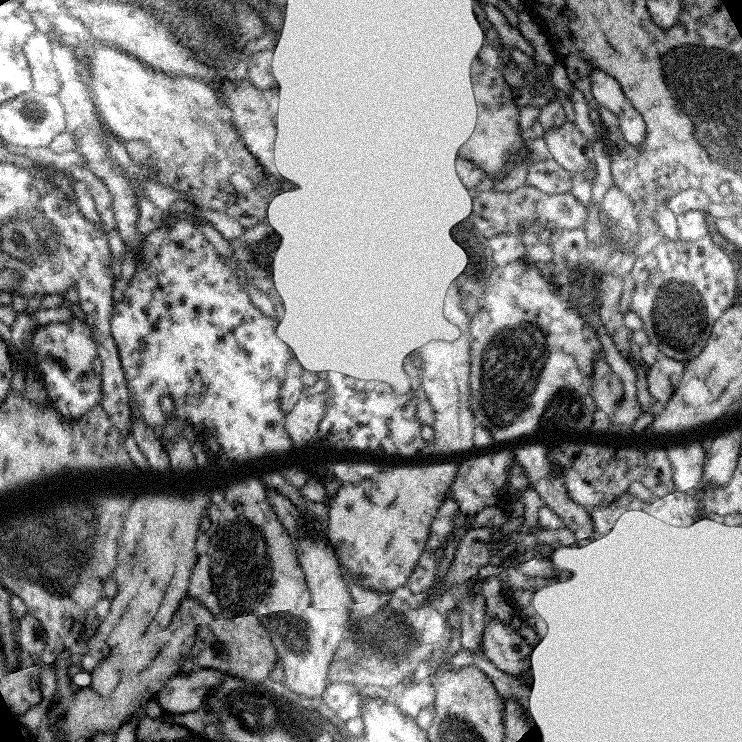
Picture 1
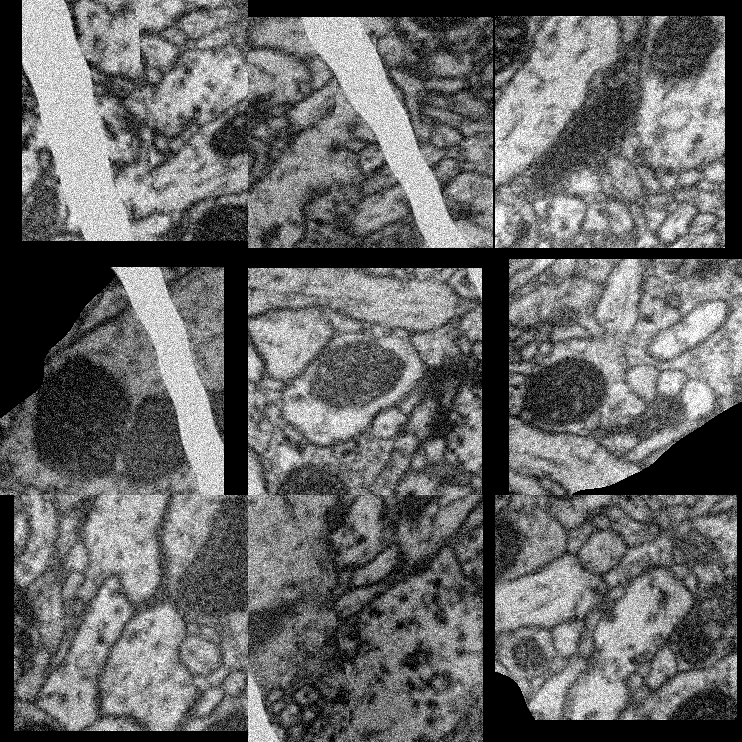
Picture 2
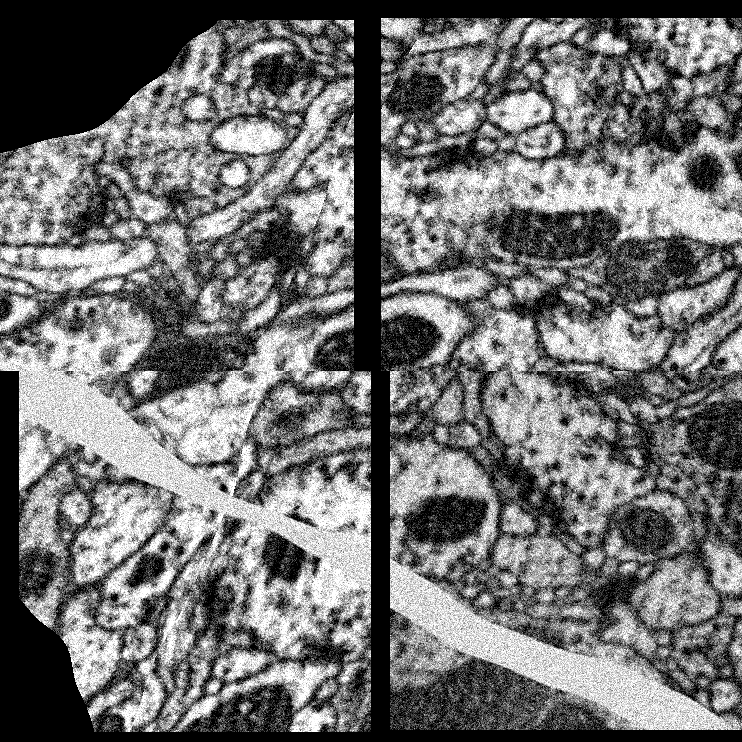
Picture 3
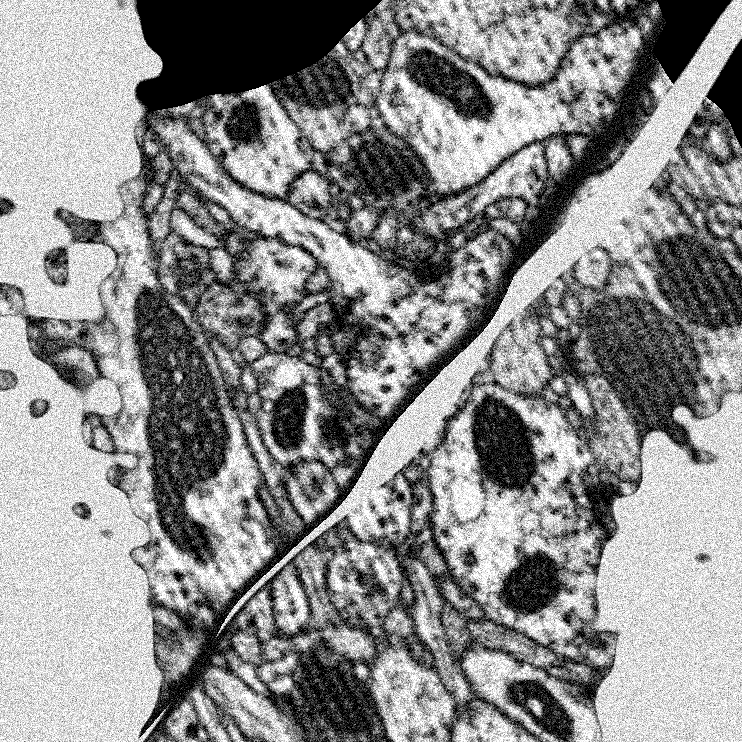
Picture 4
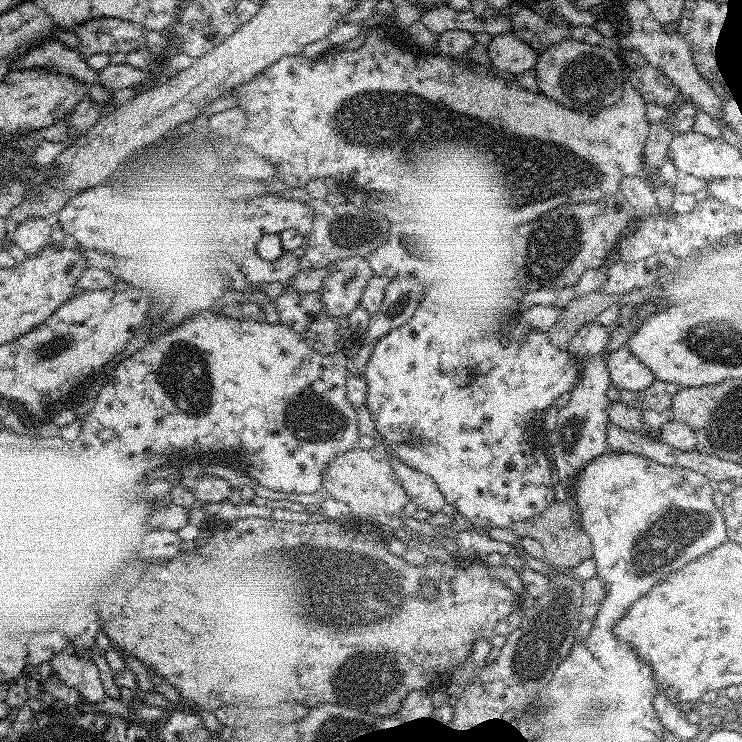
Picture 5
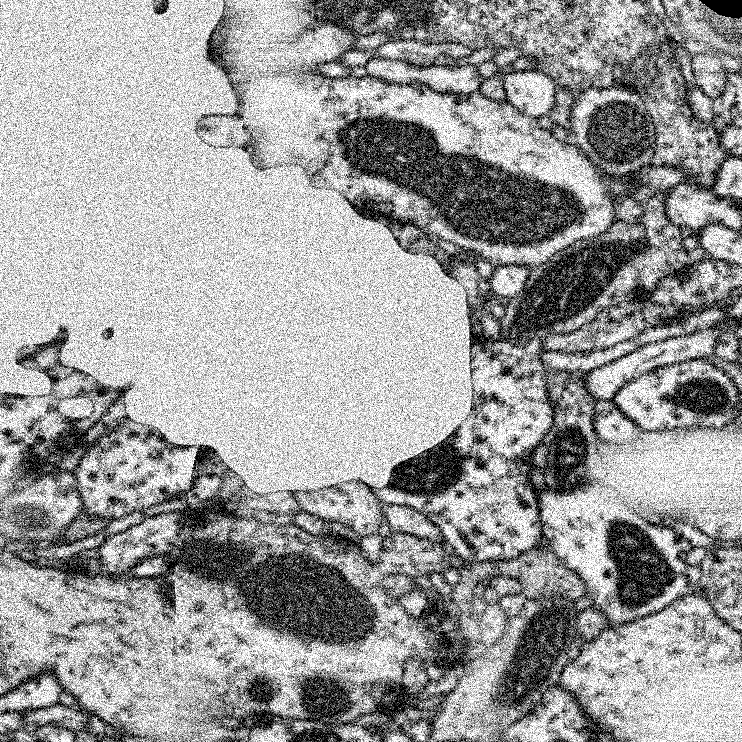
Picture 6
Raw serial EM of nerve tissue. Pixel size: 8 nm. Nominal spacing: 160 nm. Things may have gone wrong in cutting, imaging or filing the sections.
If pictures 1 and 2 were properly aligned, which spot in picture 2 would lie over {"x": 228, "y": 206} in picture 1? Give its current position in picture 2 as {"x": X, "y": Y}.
{"x": 41, "y": 656}

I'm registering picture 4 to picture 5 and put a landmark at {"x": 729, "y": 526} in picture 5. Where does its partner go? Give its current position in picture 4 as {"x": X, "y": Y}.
{"x": 410, "y": 44}

